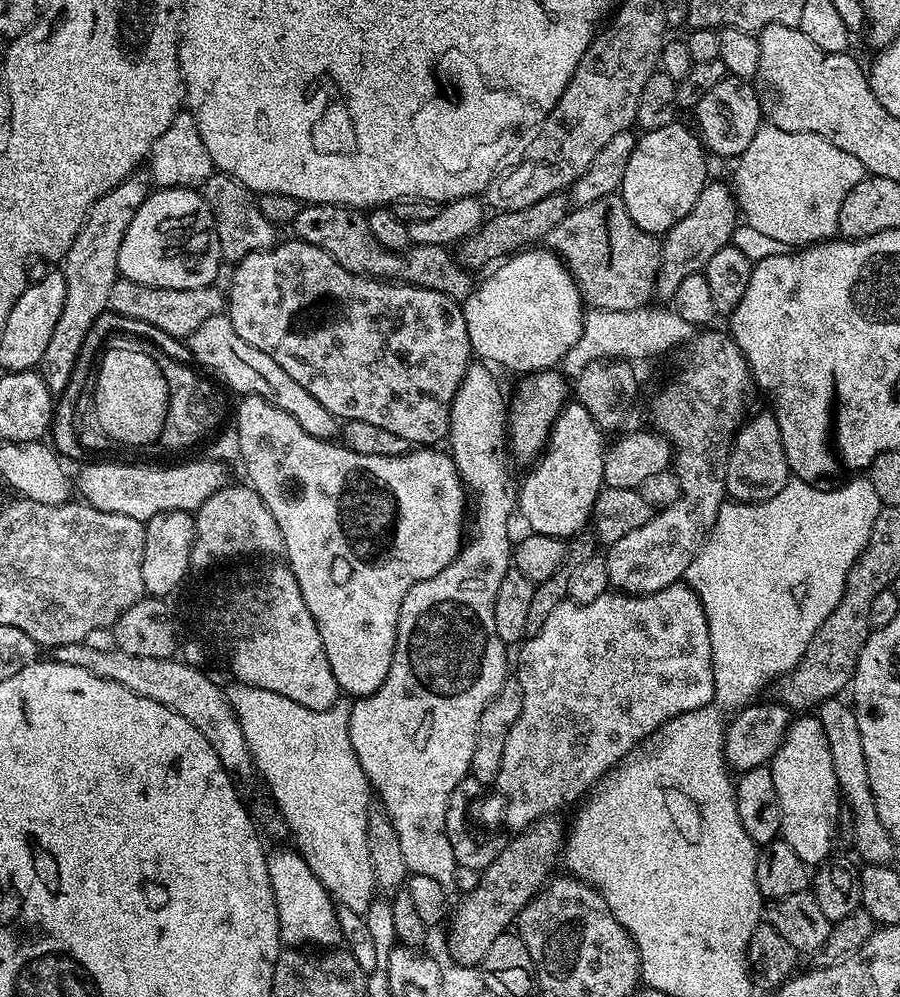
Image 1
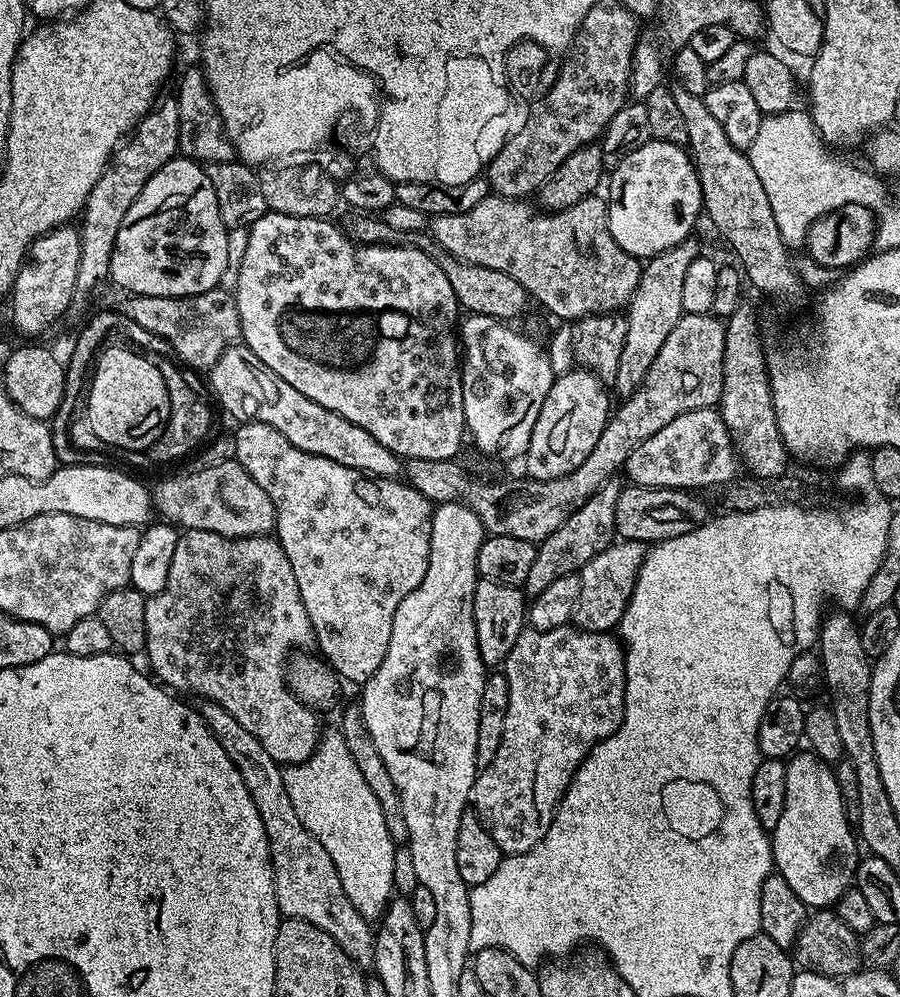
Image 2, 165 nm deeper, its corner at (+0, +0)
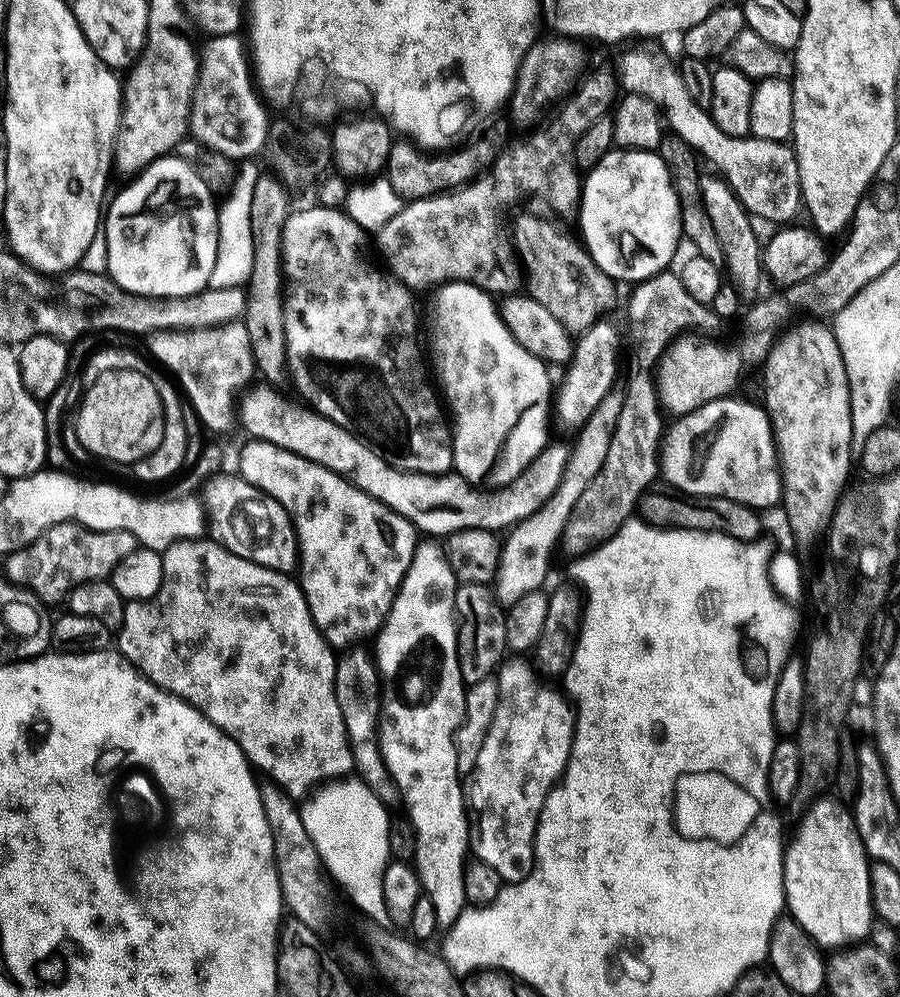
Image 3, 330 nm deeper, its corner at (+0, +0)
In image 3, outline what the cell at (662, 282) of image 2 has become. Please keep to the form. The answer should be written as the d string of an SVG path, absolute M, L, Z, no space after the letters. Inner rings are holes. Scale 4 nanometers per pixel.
M613 390L606 394L606 398L602 398L602 402L598 402L598 406L594 406L594 414L590 414L590 418L586 418L586 422L581 424L575 433L575 436L577 435L576 445L571 445L566 470L562 470L562 482L558 482L558 490L554 490L551 498L537 512L530 514L530 518L519 520L517 524L513 524L505 535L509 536L503 537L500 565L494 581L496 599L500 601L501 605L510 606L514 602L518 602L518 598L524 597L525 594L541 591L545 587L544 579L547 578L548 567L552 564L552 551L557 551L562 534L566 530L566 522L570 518L578 498L582 498L586 486L590 486L590 482L594 482L598 470L602 470L602 462L606 462L606 453L610 450L610 438L614 438L614 430L618 426L619 415L622 414L623 402L624 392Z

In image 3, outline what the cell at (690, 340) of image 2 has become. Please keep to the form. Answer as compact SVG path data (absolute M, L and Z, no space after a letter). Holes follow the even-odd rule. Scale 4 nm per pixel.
M681 334L668 345L654 369L656 399L669 417L684 416L706 402L735 393L744 360L736 348L711 340L708 334Z

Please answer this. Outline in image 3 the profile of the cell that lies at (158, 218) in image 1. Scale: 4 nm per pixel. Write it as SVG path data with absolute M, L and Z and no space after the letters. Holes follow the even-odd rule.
M169 154L146 166L116 197L111 197L102 220L108 247L107 275L122 290L143 296L189 296L208 287L218 258L218 200L188 161Z

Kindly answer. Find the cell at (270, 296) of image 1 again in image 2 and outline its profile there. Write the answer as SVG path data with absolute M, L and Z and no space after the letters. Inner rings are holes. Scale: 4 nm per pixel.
M267 211L262 218L258 218L258 222L250 225L246 254L242 254L242 266L238 270L238 282L234 289L243 343L254 350L254 354L258 354L258 358L262 358L262 362L266 362L266 366L270 366L270 370L278 374L278 378L294 386L294 390L306 394L310 402L318 402L318 406L326 406L326 410L342 414L346 422L362 426L366 434L378 438L378 442L382 442L386 450L405 461L414 458L457 459L461 455L459 452L464 440L466 444L460 377L462 345L458 339L458 321L461 319L462 309L454 294L454 286L450 286L450 278L446 278L442 266L438 266L435 255L405 244L355 244L341 225L339 228L332 222L328 218L294 218L290 214Z

